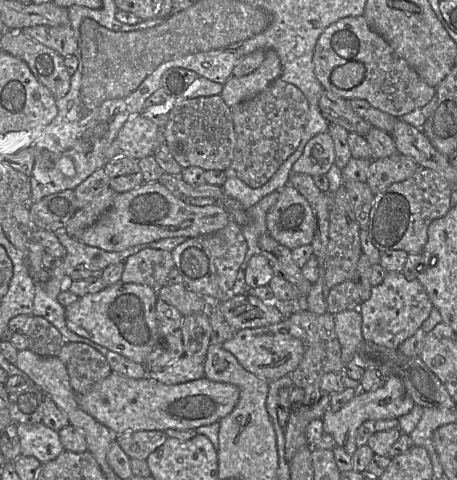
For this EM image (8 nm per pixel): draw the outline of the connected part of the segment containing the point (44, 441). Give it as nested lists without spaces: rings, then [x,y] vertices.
[[[43,423],[19,424],[17,432],[20,439],[21,456],[33,456],[45,464],[65,451],[59,433]]]

